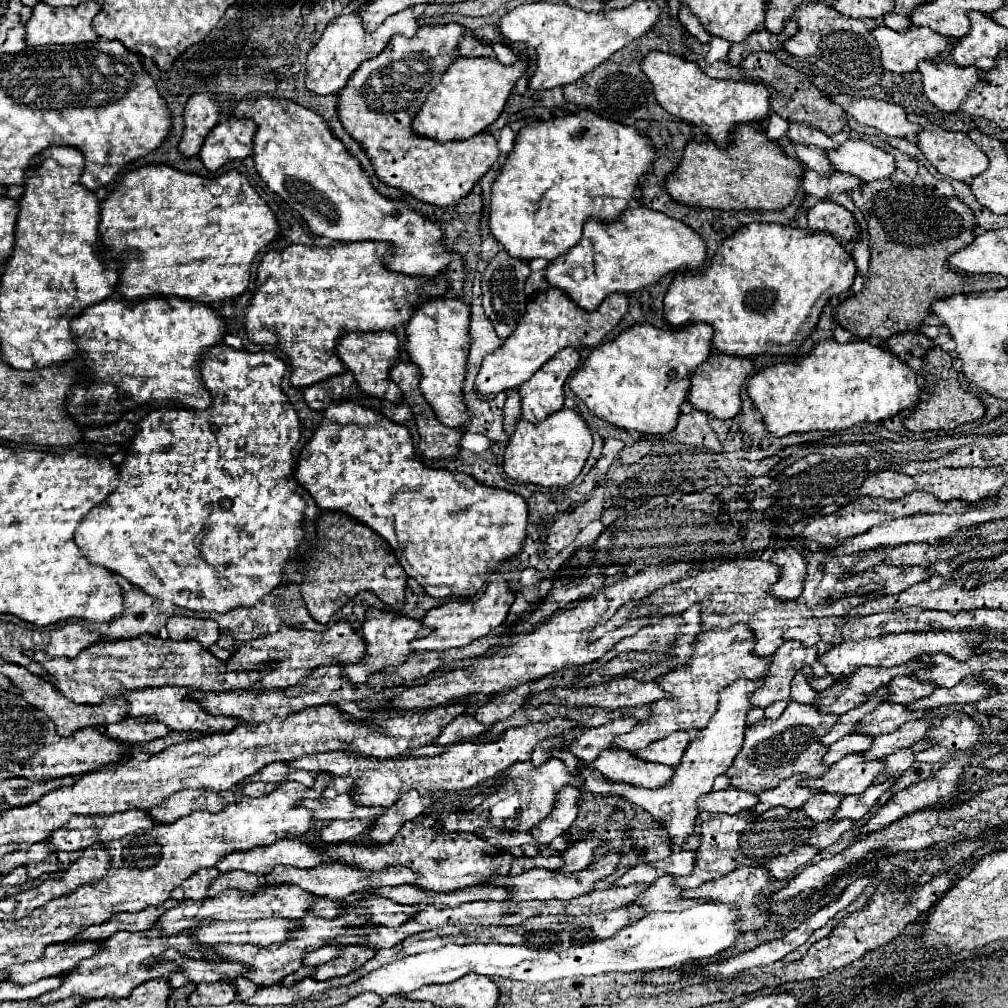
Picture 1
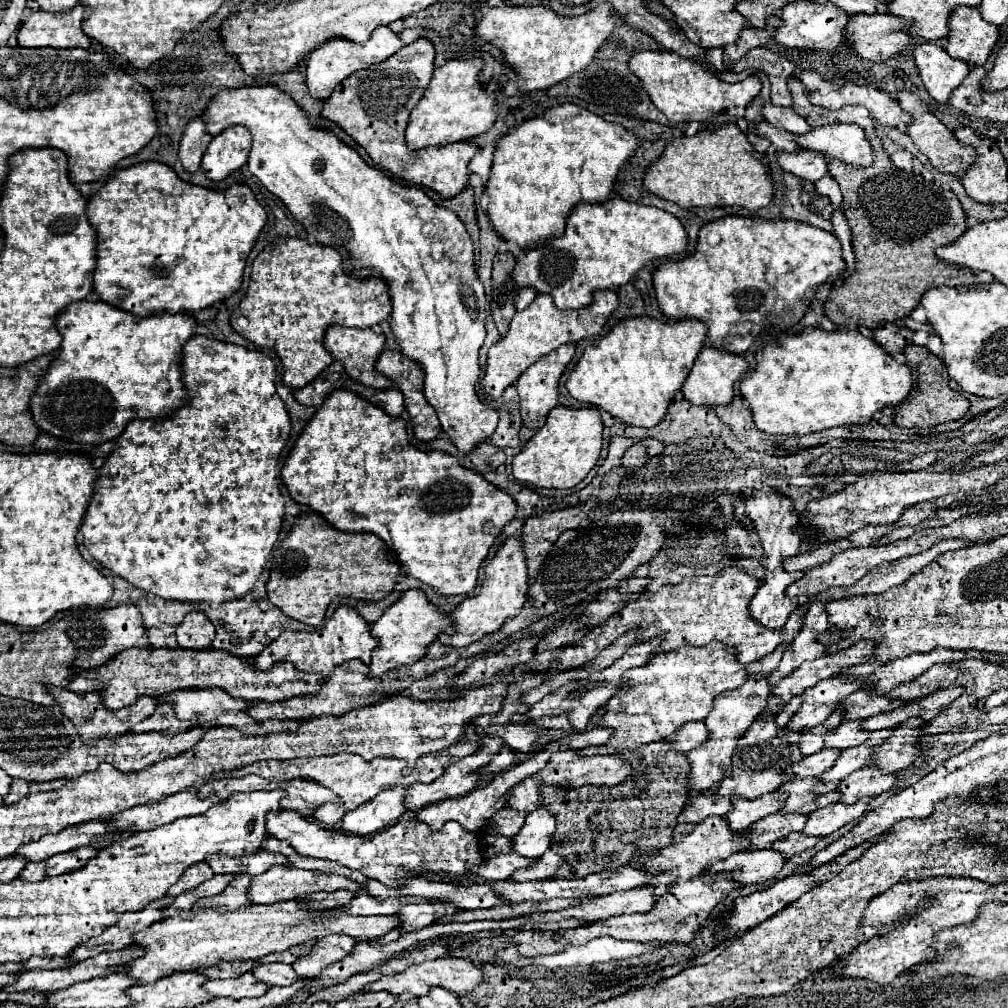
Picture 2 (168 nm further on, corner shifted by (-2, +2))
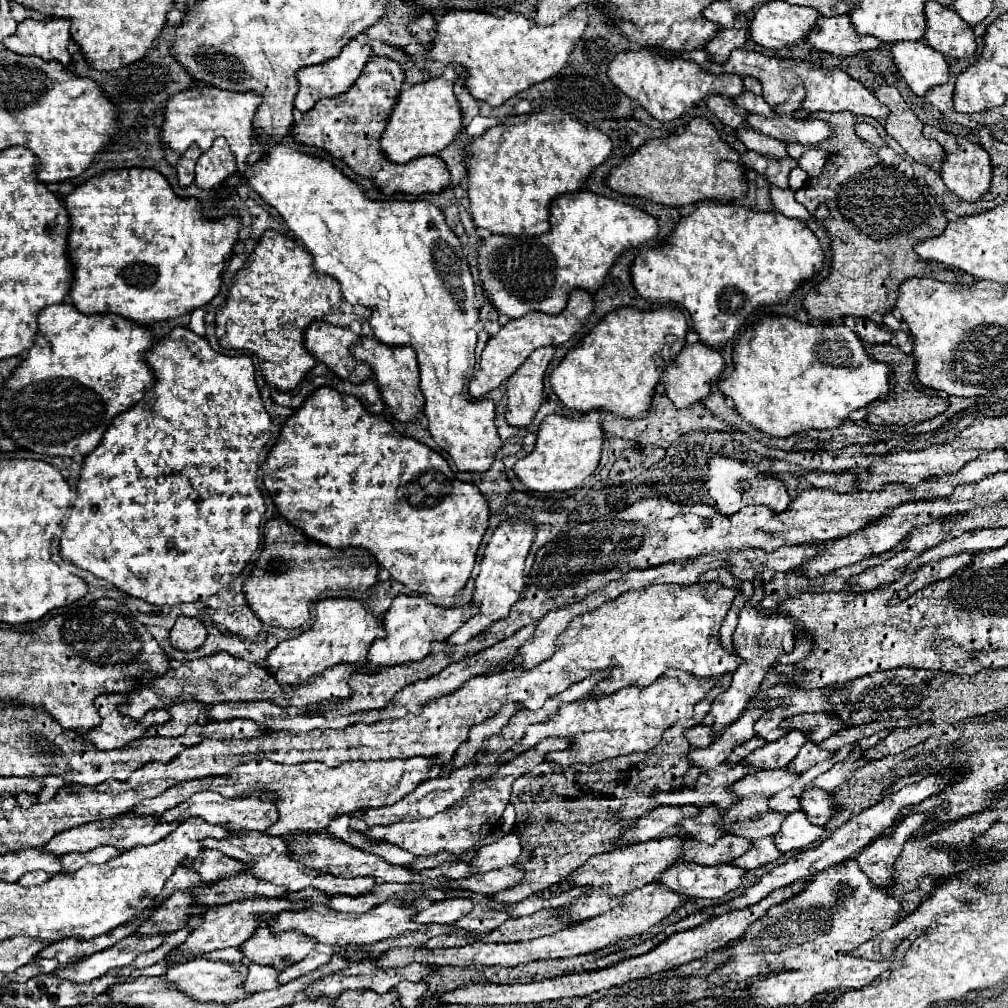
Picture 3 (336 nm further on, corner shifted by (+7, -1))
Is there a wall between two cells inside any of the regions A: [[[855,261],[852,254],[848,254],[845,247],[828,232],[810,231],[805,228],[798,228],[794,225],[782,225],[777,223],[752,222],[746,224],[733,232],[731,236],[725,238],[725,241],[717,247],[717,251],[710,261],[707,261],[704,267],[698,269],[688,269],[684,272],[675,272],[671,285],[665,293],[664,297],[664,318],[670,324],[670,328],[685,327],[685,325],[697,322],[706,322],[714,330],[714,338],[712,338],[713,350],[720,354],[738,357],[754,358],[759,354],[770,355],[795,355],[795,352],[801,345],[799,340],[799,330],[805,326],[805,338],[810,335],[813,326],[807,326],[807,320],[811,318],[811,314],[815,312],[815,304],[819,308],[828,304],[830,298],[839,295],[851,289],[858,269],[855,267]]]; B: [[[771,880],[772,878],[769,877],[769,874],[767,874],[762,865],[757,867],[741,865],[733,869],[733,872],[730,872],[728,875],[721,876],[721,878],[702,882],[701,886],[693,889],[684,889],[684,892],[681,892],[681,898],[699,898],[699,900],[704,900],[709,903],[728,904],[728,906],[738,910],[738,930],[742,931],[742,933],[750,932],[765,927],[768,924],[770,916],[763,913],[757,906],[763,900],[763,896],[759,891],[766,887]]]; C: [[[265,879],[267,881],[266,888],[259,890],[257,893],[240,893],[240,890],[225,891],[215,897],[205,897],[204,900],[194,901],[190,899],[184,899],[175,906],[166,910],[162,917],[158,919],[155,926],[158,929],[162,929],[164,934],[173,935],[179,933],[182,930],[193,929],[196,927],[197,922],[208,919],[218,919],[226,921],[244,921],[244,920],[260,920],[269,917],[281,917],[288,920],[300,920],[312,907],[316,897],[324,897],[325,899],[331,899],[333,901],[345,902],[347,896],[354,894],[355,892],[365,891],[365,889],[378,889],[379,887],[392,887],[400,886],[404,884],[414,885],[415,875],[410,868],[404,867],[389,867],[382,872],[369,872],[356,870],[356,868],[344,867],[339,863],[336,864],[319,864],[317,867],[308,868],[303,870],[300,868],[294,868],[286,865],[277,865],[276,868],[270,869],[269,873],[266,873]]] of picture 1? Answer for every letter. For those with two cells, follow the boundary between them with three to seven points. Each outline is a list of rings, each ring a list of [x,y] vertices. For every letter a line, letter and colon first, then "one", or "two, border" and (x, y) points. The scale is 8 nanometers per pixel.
A: one
B: one
C: two, border (267, 886), (279, 886), (282, 883), (291, 884), (301, 887), (316, 896)

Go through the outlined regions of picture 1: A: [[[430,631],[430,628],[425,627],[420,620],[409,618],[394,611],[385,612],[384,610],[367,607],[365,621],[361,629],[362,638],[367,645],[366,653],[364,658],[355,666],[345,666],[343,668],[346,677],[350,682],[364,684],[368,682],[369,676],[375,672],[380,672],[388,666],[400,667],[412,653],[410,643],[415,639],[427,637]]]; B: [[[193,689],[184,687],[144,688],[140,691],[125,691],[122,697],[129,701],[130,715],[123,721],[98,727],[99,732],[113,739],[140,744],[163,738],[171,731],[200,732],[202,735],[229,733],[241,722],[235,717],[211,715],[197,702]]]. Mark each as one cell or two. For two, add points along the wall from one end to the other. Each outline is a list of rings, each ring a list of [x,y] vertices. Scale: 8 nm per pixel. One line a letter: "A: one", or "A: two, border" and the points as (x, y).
A: one
B: two, border (130, 716), (151, 717), (165, 723), (172, 730)

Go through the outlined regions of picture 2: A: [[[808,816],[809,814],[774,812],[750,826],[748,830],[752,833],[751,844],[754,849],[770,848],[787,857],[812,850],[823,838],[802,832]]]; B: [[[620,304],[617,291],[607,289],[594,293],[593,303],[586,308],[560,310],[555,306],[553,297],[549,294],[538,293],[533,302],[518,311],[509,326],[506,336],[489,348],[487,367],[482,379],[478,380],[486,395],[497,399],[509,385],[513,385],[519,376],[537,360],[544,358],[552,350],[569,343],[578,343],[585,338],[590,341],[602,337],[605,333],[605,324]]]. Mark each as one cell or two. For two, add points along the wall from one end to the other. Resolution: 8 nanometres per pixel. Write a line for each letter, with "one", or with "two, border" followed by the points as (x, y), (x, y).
A: two, border (801, 831), (793, 830), (773, 841), (769, 847)
B: one

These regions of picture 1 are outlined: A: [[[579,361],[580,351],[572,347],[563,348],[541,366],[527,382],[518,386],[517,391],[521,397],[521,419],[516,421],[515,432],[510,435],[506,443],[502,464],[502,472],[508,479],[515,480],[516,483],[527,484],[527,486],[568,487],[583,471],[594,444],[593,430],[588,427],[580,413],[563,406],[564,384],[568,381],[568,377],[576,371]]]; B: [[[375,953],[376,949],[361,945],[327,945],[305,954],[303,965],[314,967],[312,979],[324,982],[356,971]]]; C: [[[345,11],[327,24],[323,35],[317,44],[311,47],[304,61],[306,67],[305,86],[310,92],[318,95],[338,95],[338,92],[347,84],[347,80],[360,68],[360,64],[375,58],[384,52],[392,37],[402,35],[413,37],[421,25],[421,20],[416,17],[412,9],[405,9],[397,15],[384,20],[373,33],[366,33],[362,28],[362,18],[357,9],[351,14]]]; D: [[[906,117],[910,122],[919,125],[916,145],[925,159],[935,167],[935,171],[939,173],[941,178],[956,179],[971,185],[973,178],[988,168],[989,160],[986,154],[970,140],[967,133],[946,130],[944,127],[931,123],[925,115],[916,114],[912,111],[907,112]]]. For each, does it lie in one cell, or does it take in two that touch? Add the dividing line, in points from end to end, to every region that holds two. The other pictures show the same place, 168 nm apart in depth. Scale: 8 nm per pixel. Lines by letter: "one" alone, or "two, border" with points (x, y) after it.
A: two, border (563, 408), (561, 407), (536, 423), (521, 419)
B: two, border (344, 946), (327, 962), (314, 967)
C: one
D: one

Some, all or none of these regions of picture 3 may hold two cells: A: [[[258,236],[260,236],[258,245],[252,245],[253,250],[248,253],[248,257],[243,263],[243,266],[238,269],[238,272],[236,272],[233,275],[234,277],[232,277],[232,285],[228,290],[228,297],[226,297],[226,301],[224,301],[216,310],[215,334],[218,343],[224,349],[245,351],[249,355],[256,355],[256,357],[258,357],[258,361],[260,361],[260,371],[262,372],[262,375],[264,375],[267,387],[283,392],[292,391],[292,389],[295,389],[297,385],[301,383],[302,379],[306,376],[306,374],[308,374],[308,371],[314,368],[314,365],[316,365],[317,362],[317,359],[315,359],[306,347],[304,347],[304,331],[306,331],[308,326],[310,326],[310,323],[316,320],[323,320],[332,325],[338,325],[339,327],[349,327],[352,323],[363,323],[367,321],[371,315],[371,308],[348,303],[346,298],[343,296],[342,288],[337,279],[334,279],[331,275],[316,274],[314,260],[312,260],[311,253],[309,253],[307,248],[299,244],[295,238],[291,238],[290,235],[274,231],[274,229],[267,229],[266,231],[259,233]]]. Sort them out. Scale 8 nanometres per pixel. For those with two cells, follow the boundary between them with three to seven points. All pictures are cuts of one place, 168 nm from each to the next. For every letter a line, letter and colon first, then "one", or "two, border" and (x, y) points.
A: one

